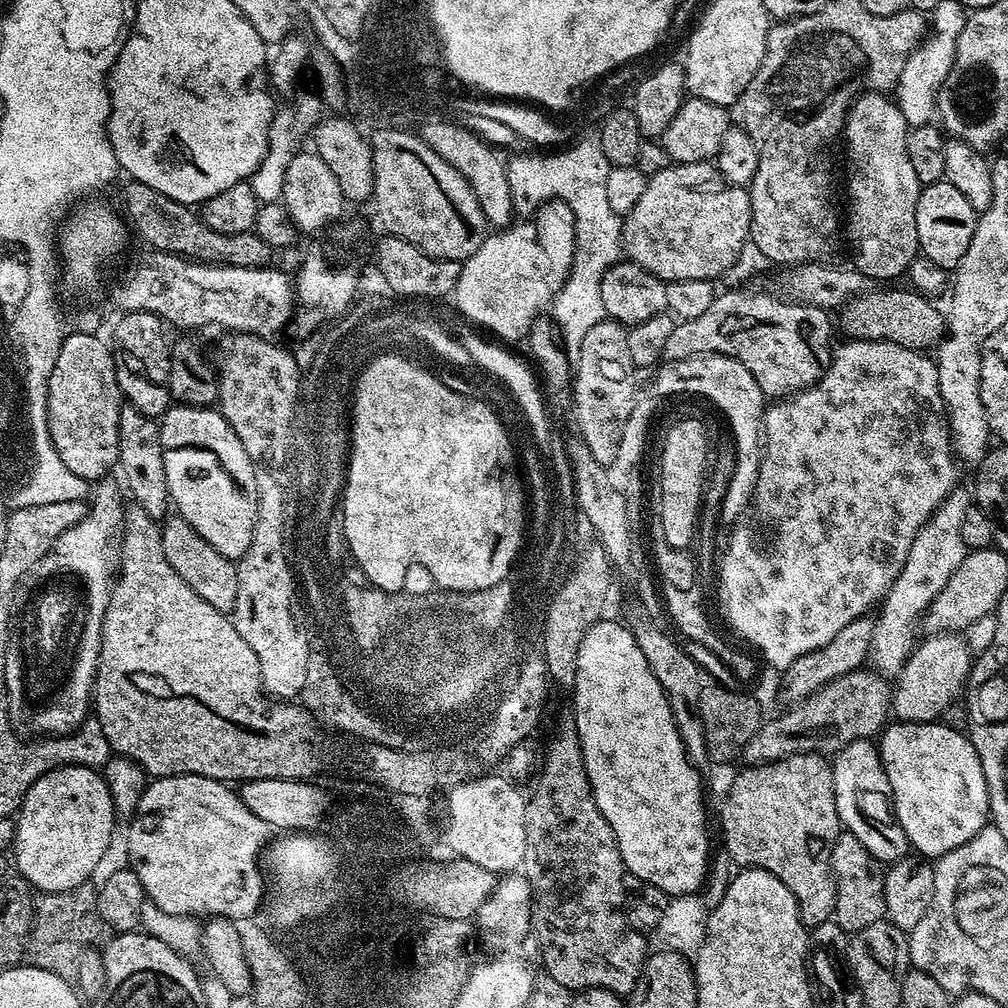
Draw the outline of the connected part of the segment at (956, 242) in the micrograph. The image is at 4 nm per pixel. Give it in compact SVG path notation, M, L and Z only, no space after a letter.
M939 180L921 187L918 206L916 207L916 225L918 226L918 242L920 252L930 258L930 262L938 262L938 266L949 270L956 269L967 247L974 237L978 213L966 197L948 180Z

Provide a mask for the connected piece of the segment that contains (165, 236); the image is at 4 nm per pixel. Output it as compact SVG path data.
M128 182L128 185L120 192L120 200L124 203L122 215L131 231L136 232L145 240L149 249L158 252L173 252L176 256L183 256L193 262L219 262L229 268L267 268L271 256L274 256L274 249L262 238L258 238L255 231L243 232L242 234L218 234L210 230L208 226L201 222L199 215L189 205L179 204L174 198L166 198L166 194L158 194L145 184Z

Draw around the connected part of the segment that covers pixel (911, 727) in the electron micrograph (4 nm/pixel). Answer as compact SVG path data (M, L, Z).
M892 722L879 733L878 747L880 761L890 782L896 820L902 826L909 845L921 857L942 857L950 850L970 842L970 838L974 838L974 834L981 832L989 823L988 791L986 778L982 774L982 762L971 739L963 731L950 728L943 722Z

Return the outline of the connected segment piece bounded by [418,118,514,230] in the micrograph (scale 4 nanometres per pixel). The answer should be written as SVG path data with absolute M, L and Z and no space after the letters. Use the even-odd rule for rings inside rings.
M443 118L426 123L424 129L419 129L420 139L425 140L439 156L446 158L446 162L453 164L462 174L462 178L466 178L466 182L470 184L478 198L478 206L482 206L485 221L493 229L503 230L509 227L514 220L514 209L508 169L505 161L503 159L500 161L501 153L487 141L481 140L480 137L464 128L463 123L451 124L449 120Z

